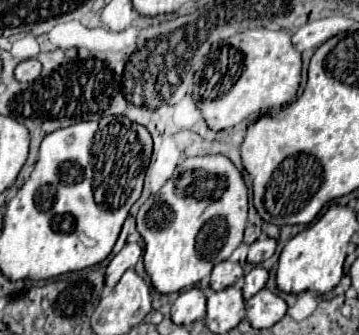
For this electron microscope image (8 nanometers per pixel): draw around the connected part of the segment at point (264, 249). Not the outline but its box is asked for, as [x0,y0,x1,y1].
[247,234,277,264]

